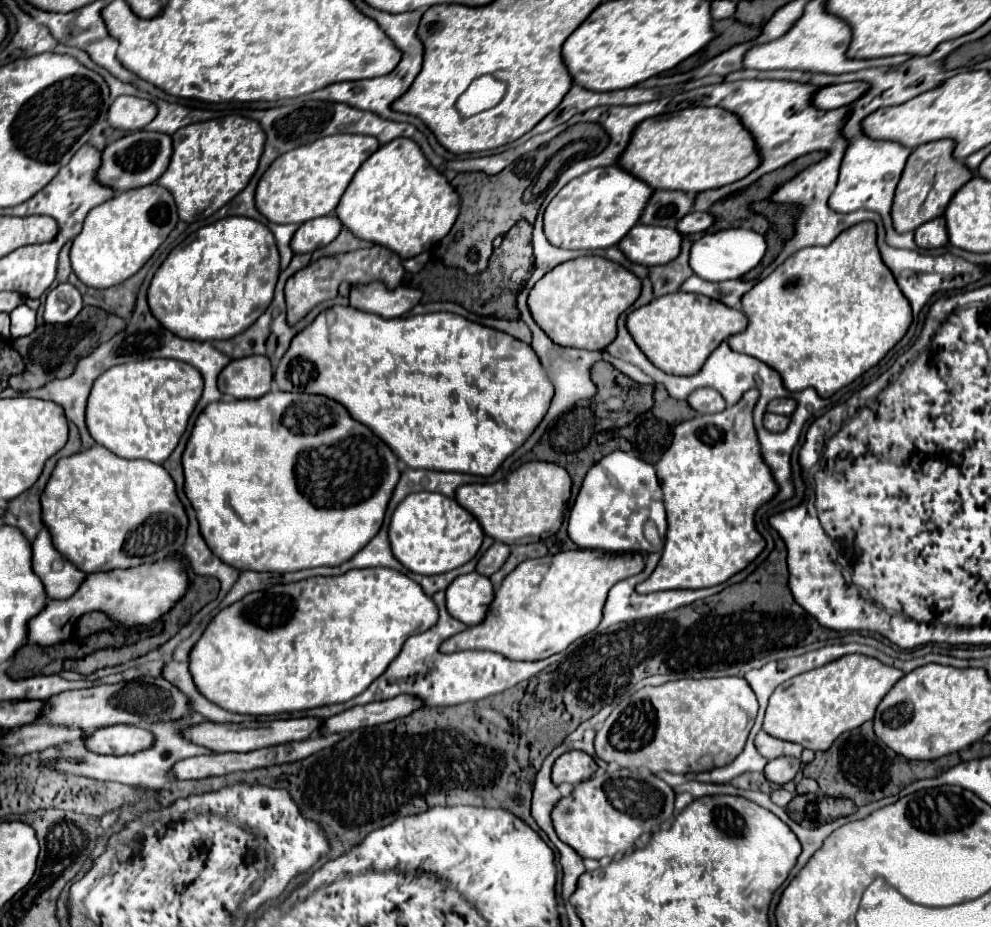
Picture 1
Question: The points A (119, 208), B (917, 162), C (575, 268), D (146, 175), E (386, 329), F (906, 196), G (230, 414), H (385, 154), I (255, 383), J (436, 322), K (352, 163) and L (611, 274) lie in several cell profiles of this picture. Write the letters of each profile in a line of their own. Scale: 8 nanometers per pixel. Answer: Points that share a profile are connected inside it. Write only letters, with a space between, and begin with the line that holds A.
A
B F
C L
D
E J
G
H
I
K

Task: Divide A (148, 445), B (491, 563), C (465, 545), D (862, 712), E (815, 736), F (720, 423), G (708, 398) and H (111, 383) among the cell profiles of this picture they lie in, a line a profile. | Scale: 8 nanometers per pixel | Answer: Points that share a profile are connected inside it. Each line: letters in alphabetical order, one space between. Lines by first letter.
A H
B
C
D E
F
G

